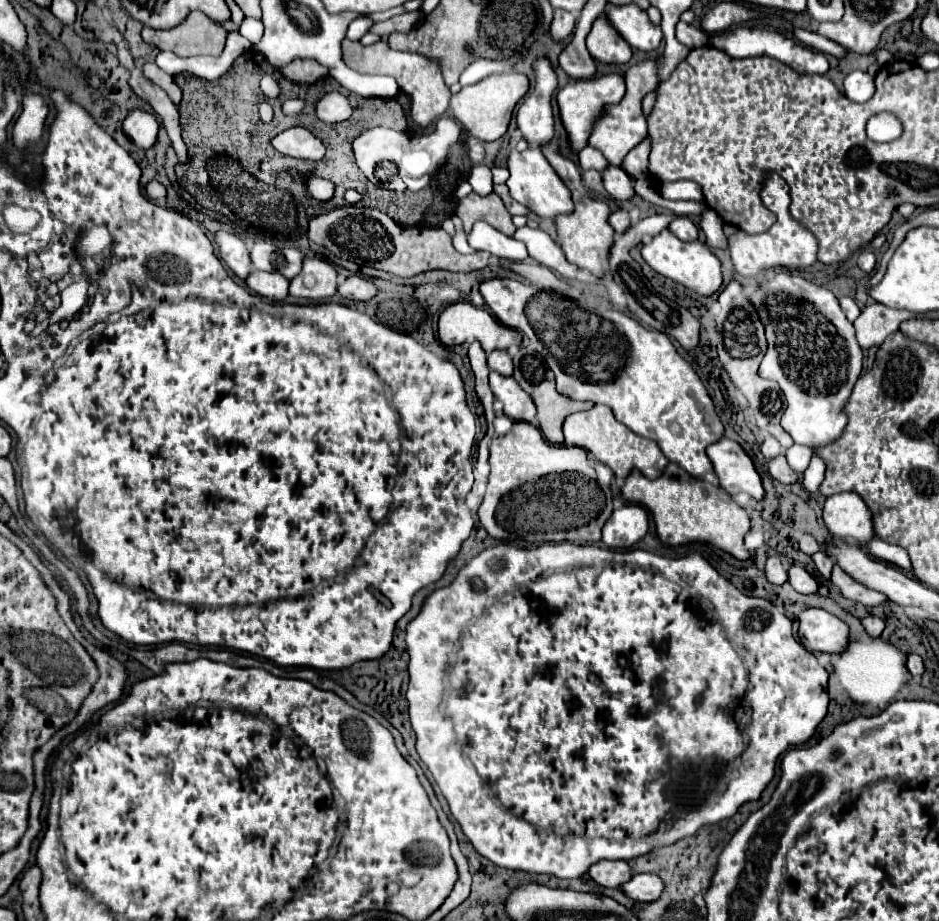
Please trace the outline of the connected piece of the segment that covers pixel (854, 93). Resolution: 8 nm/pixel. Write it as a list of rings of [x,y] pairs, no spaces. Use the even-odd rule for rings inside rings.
[[[853,70],[843,84],[845,96],[853,102],[867,102],[875,94],[875,82],[873,76],[861,70]]]

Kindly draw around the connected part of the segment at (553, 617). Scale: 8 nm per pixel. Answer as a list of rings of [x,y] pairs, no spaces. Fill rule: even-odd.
[[[502,541],[499,546],[477,554],[449,586],[435,590],[425,600],[419,616],[407,626],[407,652],[411,656],[407,700],[411,726],[417,734],[417,752],[447,798],[453,818],[461,824],[475,850],[493,864],[511,870],[553,874],[557,878],[579,878],[597,860],[631,860],[647,854],[653,846],[673,844],[677,838],[691,836],[703,824],[731,818],[743,802],[761,796],[775,776],[777,758],[789,746],[803,744],[813,736],[829,704],[827,670],[793,638],[791,620],[769,600],[739,592],[701,554],[669,560],[647,550],[613,552],[599,546],[575,546],[571,542],[519,547]],[[467,624],[471,638],[461,632]],[[735,702],[749,704],[749,722],[743,720],[745,716],[739,718],[739,714],[733,714]],[[713,754],[741,754],[741,758],[737,758],[737,766],[717,770],[721,764],[713,764],[717,762]]]

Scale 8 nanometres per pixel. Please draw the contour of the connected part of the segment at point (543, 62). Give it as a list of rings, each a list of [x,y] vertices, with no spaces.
[[[539,58],[533,68],[537,74],[537,84],[517,110],[517,128],[521,130],[523,140],[531,146],[545,146],[553,138],[551,94],[557,88],[557,76],[547,58]]]

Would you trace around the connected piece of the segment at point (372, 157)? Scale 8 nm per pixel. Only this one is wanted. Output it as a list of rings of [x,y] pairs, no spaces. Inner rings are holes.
[[[451,118],[451,120],[438,120],[436,133],[420,137],[411,138],[405,132],[395,132],[389,128],[371,128],[355,138],[353,150],[355,150],[357,166],[361,168],[361,172],[369,182],[385,190],[403,192],[405,190],[403,176],[419,178],[423,174],[431,174],[439,166],[439,162],[445,160],[449,146],[455,144],[457,138],[459,138],[459,126],[457,121]],[[447,122],[451,122],[451,138],[447,138]]]

